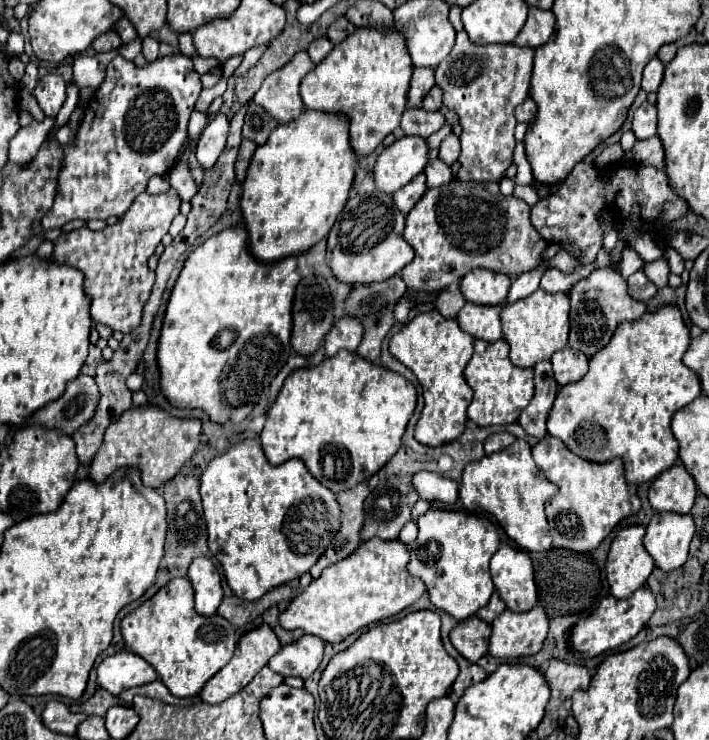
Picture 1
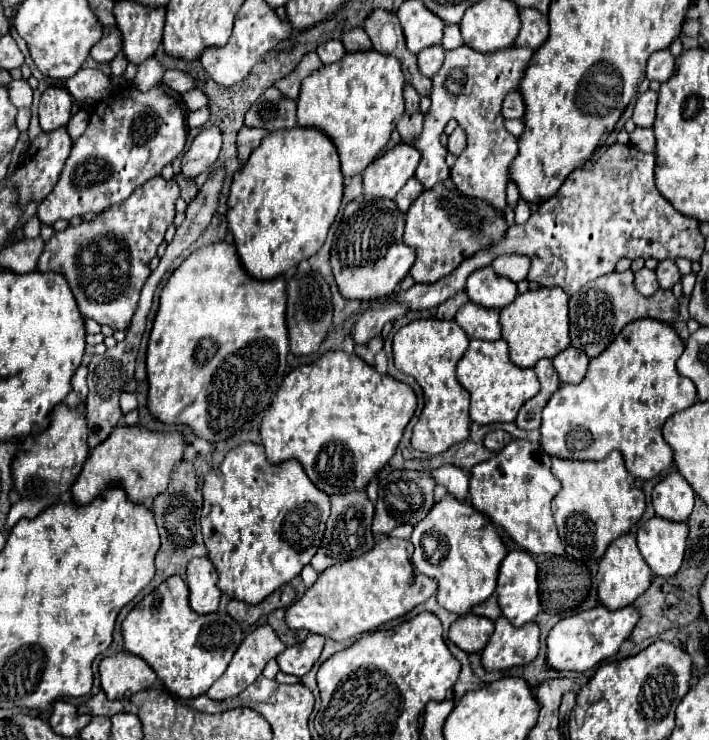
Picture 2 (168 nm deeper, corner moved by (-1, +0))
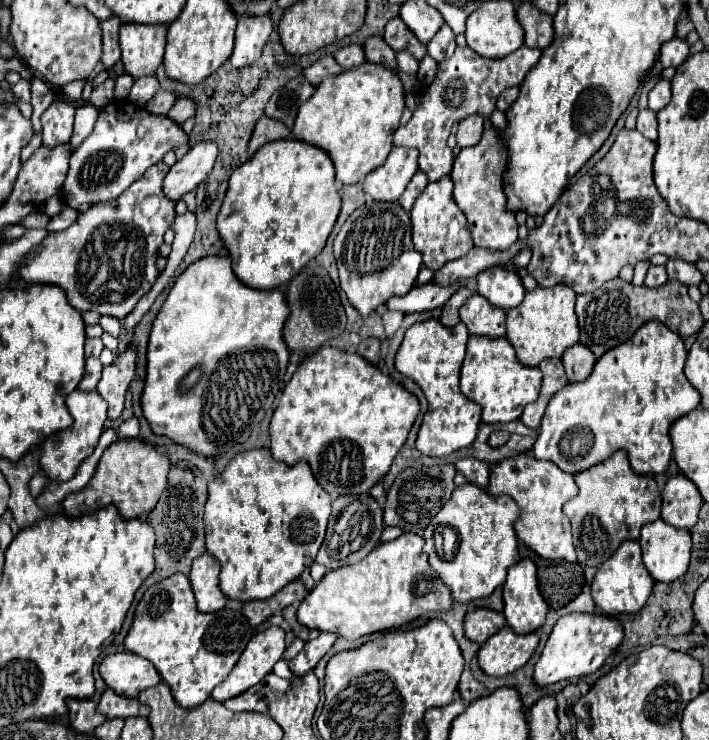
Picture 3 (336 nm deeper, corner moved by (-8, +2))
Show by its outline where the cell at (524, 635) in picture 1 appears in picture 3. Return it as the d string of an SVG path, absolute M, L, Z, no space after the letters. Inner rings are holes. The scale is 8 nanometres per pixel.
M503 626L495 636L491 636L479 650L479 666L489 676L505 676L519 670L535 652L539 636L515 634L509 626Z

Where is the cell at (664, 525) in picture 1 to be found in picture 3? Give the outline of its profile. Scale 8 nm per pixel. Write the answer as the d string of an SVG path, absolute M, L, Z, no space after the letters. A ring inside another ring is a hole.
M661 518L641 528L643 562L657 582L673 582L687 572L691 556L689 530L675 528Z

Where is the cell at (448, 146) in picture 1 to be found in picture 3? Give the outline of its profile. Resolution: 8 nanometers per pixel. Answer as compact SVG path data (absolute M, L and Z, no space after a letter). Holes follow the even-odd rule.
M467 116L465 120L459 122L457 144L461 148L475 146L481 140L481 134L483 134L483 118L481 116Z

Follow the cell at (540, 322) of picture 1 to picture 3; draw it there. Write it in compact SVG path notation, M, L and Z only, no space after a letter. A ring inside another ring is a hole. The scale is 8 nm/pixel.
M567 284L551 288L535 288L525 300L507 310L507 340L513 344L517 358L525 366L539 366L541 360L561 358L563 352L579 342L579 326L575 316L575 292Z

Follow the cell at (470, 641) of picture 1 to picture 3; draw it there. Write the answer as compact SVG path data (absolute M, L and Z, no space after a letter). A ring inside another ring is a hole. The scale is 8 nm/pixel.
M477 608L465 616L465 636L477 644L487 642L503 626L505 616L489 608Z

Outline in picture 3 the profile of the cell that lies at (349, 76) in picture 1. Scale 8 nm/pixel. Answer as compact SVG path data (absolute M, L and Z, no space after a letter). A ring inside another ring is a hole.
M363 62L341 74L327 76L315 88L313 96L299 108L293 136L325 148L333 156L337 180L355 184L385 162L403 110L405 90L401 78L383 64Z

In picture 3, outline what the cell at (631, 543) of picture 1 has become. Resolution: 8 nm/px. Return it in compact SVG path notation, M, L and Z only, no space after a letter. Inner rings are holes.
M627 540L623 542L617 552L599 566L597 574L595 574L595 580L593 580L593 586L591 586L591 594L593 594L593 600L599 608L603 608L605 614L633 614L633 612L639 612L651 590L655 586L655 580L649 576L647 568L643 566L643 560L641 560L641 548L639 548L639 542L637 540Z

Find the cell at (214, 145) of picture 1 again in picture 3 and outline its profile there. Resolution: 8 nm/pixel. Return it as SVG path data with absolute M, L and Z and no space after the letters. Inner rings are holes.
M203 140L191 146L189 152L169 170L163 182L165 196L177 202L181 200L183 194L195 190L199 182L203 182L213 170L217 154L219 154L219 146L211 140Z

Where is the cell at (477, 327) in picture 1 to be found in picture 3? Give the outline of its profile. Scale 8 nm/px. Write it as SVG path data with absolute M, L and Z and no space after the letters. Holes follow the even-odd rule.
M473 294L461 308L461 322L467 326L469 334L499 338L505 336L505 312L491 306L483 296Z

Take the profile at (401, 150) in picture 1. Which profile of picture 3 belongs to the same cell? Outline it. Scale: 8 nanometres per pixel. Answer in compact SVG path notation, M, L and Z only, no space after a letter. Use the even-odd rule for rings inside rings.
M393 148L385 164L365 176L363 190L373 200L393 202L399 200L401 192L407 188L413 174L419 170L419 150L417 148Z

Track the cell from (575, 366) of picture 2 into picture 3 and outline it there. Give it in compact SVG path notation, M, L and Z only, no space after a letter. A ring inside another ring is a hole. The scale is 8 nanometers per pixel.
M575 344L561 356L561 360L563 360L569 382L583 382L589 378L597 358L591 356L591 350L587 350L587 346Z

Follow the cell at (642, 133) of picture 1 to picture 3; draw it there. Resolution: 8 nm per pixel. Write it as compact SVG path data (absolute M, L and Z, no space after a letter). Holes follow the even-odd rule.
M659 80L655 84L655 88L649 92L649 108L653 112L659 112L661 108L665 108L665 104L669 102L671 98L671 88L669 88L669 82L667 80Z

